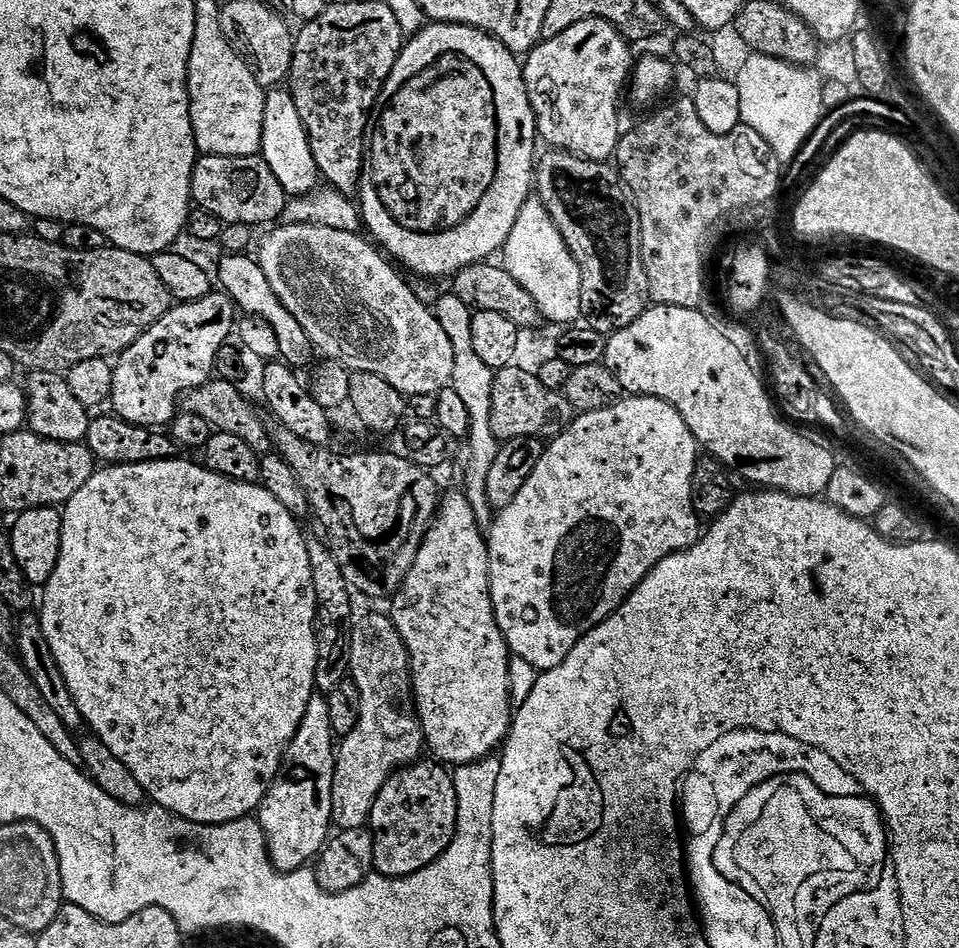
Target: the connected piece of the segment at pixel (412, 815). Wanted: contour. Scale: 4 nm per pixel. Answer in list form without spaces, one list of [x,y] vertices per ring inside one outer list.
[[[409,767],[389,780],[372,808],[374,824],[376,820],[384,831],[372,848],[373,865],[379,873],[401,876],[404,870],[429,864],[451,846],[456,836],[458,802],[453,773],[444,768],[420,767]]]

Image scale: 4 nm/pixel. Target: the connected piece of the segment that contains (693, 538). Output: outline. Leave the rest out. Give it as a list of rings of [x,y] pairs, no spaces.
[[[629,395],[609,408],[577,415],[557,436],[560,437],[545,452],[543,449],[539,453],[530,478],[526,478],[518,494],[514,494],[514,502],[510,502],[506,510],[498,513],[492,524],[492,533],[488,532],[486,536],[489,552],[489,590],[492,592],[496,621],[508,643],[509,653],[515,659],[517,656],[518,659],[525,660],[530,667],[536,668],[537,673],[548,672],[562,663],[574,645],[594,626],[603,622],[628,593],[650,575],[657,564],[661,564],[673,554],[680,554],[676,552],[687,553],[702,539],[701,513],[694,499],[698,445],[684,419],[669,404],[656,400],[653,396]]]

